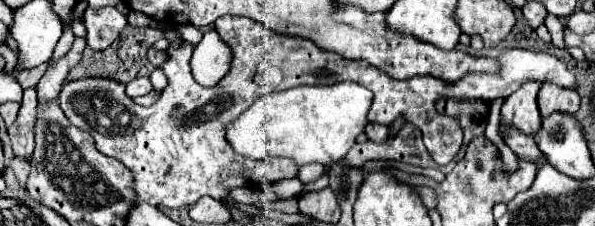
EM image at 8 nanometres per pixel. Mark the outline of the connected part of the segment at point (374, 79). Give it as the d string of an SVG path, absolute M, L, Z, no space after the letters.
M219 17L215 21L215 31L233 49L231 69L215 87L201 87L191 77L189 57L193 47L189 43L167 49L169 59L163 63L163 73L167 75L169 85L161 91L159 101L153 107L137 107L137 103L125 95L123 83L115 79L83 77L61 87L59 105L65 117L77 129L87 131L93 137L99 153L121 161L131 171L137 197L153 207L179 209L193 205L205 195L223 201L235 187L273 185L281 179L297 177L299 165L295 161L251 161L237 155L223 137L225 125L239 117L239 113L263 93L283 91L297 85L329 85L329 81L353 79L373 91L373 105L367 115L371 123L391 125L399 117L404 117L413 125L425 125L441 117L441 113L435 111L435 103L441 97L489 99L491 102L497 97L509 97L527 81L553 83L565 89L577 89L579 85L577 77L557 57L523 49L505 51L499 59L499 73L471 73L457 83L445 83L427 75L395 81L385 73L379 73L373 65L367 65L367 61L347 61L337 53L315 49L311 41L267 33L257 21L247 17Z

